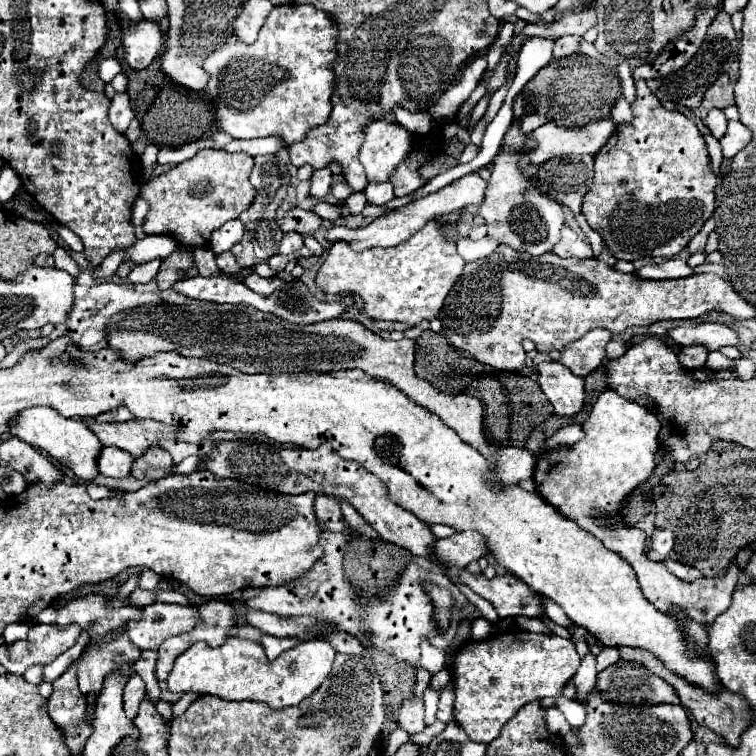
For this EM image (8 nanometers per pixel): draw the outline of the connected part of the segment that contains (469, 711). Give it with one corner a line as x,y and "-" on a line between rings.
510,628
504,632
496,632
488,636
482,642
466,642
454,660
452,674
454,674
454,688
456,688
456,702
454,702
454,720
466,730
466,734
474,742
484,742
490,744
502,730
502,726
530,700
542,700
542,698
558,698
558,708
568,720
568,724
576,730
584,724
586,720
586,710
584,704
580,702
570,702
562,696
564,684
576,674
580,666
580,656
576,652
576,646
572,640
564,640
556,634
546,636
546,634
532,634
524,632
520,628

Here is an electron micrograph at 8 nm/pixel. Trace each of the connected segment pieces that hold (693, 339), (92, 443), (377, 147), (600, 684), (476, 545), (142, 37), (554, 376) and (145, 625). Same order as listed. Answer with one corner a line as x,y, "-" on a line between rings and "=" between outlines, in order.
698,324
698,326
680,326
670,330
670,338
682,346
704,344
708,350
718,350
722,346
736,346
744,354
744,344
738,334
724,324
=
38,406
16,414
16,418
12,418
12,422
8,426
8,432
12,436
28,442
30,446
44,450
46,456
50,456
58,464
66,466
74,476
82,478
84,482
92,482
100,474
96,458
100,454
102,444
92,434
92,430
88,430
80,420
64,418
60,412
56,412
50,407
=
385,119
371,122
364,132
364,144
358,156
368,180
386,182
394,168
408,156
412,144
414,138
404,126
=
620,660
614,666
608,666
596,676
596,690
602,694
606,702
616,702
616,704
680,704
676,690
664,682
660,676
652,674
648,668
640,666
638,662
628,662
=
458,532
450,538
436,540
432,546
434,558
442,562
448,570
448,576
452,582
456,582
460,568
464,568
472,560
480,560
488,554
488,548
484,546
484,538
476,532
=
138,20
132,22
122,32
122,46
126,62
132,70
144,70
156,58
162,48
162,32
156,20
=
544,362
536,366
538,384
554,406
558,416
574,416
584,406
584,378
574,376
560,362
=
154,602
142,608
142,620
130,622
128,636
140,650
158,650
166,636
190,632
198,622
196,606

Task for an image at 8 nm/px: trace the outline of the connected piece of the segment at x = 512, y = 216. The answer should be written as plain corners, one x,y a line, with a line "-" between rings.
514,116
508,132
504,134
502,148
498,156
490,162
492,178
488,180
486,198
480,206
480,214
486,220
488,236
496,238
500,244
508,244
516,250
524,250
532,256
546,254
560,240
560,228
564,224
564,212
558,202
550,202
538,186
530,186
530,176
520,170
520,154
536,148
534,136
520,130
520,116

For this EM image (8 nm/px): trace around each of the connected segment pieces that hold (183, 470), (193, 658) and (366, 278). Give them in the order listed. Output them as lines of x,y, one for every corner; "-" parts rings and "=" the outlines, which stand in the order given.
190,456
184,459
181,463
174,465
172,469
173,474
189,474
198,469
201,458
197,456
=
230,636
222,646
212,648
204,642
196,642
174,662
174,670
166,684
170,692
178,694
212,694
222,700
254,700
264,702
272,710
300,704
308,698
330,674
334,662
334,648
326,640
306,640
292,650
286,650
276,660
268,660
264,648
250,640
=
432,220
422,230
414,232
408,240
390,248
370,248
364,252
354,252
344,242
334,244
326,254
326,260
318,272
316,284
324,292
336,294
336,296
352,292
354,296
360,298
362,312
370,316
372,320
392,320
392,322
402,322
408,326
418,326
422,320
436,318
436,314
440,312
444,304
444,298
448,296
450,288
460,278
462,268
464,268
464,260
456,252
456,242
448,240
448,236
440,232
440,226
436,224
436,220

